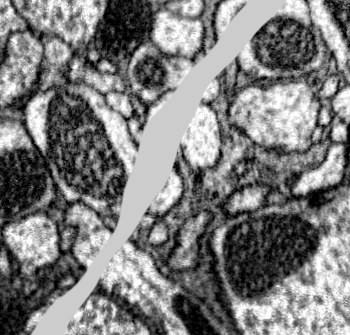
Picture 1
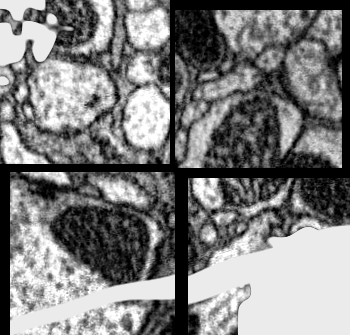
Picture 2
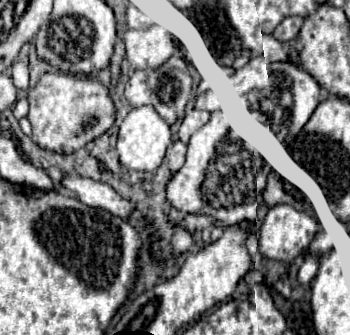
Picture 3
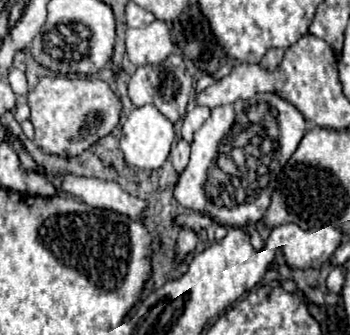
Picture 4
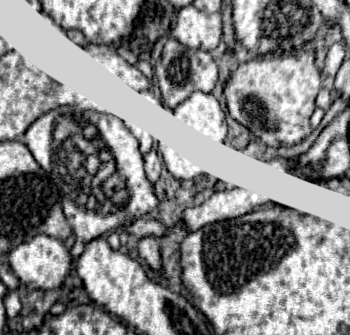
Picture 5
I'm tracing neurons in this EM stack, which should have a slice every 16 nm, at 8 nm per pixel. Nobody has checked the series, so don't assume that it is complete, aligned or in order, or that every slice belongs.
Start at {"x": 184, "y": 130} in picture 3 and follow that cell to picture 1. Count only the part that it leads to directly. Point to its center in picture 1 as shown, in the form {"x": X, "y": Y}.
{"x": 119, "y": 102}

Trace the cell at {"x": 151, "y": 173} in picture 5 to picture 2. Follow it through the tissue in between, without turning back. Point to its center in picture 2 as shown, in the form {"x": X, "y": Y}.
{"x": 180, "y": 149}

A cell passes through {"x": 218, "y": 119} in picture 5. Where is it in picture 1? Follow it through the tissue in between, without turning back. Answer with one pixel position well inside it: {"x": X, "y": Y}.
{"x": 199, "y": 135}

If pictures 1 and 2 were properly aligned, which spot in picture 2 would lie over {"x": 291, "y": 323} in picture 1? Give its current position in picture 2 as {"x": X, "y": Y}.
{"x": 88, "y": 323}

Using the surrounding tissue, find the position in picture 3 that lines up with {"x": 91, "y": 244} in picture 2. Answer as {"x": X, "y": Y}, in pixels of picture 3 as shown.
{"x": 67, "y": 245}

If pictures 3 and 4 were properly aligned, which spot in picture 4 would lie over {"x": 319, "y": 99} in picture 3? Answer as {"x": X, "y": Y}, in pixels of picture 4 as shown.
{"x": 304, "y": 130}

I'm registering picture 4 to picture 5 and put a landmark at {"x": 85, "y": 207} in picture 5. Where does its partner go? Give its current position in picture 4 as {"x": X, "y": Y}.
{"x": 247, "y": 200}

